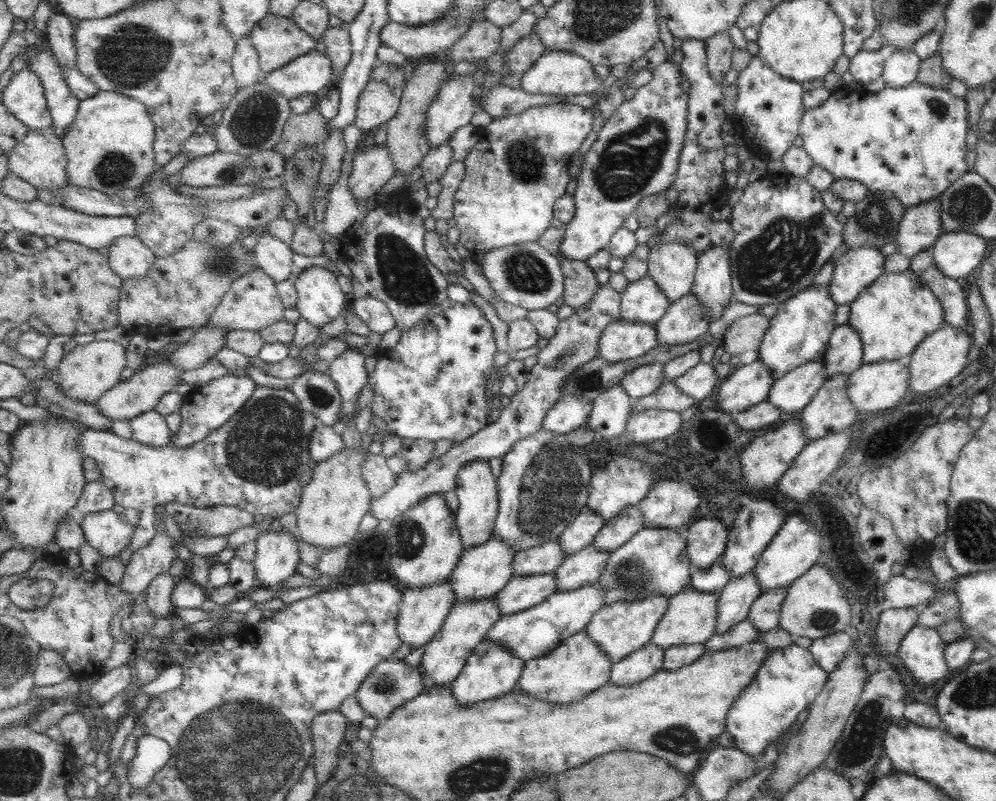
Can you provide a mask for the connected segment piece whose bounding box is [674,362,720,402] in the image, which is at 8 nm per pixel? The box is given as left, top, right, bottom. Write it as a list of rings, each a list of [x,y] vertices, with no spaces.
[[[703,362],[689,370],[684,376],[675,378],[674,381],[686,395],[698,398],[699,402],[710,397],[714,386],[720,382],[716,376],[715,366],[712,363]]]

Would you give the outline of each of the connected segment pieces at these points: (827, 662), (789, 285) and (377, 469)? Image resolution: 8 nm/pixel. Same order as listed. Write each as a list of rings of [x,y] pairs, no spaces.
[[[842,631],[824,638],[812,639],[812,644],[807,649],[812,653],[814,660],[830,674],[836,670],[840,659],[844,658],[854,643],[853,637]]]
[[[774,171],[748,183],[743,191],[742,198],[732,207],[732,217],[729,219],[735,232],[729,252],[735,298],[738,302],[750,306],[779,306],[792,298],[792,295],[814,284],[818,271],[829,261],[834,250],[843,244],[844,224],[823,205],[820,191],[810,186],[805,178],[790,175],[785,171]]]
[[[368,444],[364,452],[366,452],[364,478],[369,482],[375,498],[383,498],[392,490],[392,487],[397,485],[398,475],[389,466],[388,457],[372,453]]]

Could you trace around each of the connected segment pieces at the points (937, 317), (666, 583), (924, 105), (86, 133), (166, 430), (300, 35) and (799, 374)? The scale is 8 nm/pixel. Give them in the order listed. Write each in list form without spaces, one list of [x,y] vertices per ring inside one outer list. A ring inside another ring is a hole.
[[[907,269],[882,273],[849,304],[848,324],[860,335],[863,363],[898,361],[908,365],[916,346],[945,322],[944,309],[936,295]]]
[[[644,528],[628,544],[611,553],[611,561],[598,583],[602,583],[604,590],[607,590],[607,604],[656,595],[672,598],[692,585],[692,567],[688,542],[678,529]]]
[[[914,81],[900,88],[885,87],[875,93],[862,89],[842,87],[832,91],[820,105],[805,109],[799,126],[803,149],[816,165],[833,174],[836,179],[850,179],[862,183],[868,191],[888,192],[906,207],[924,201],[937,200],[948,186],[954,184],[964,173],[966,165],[966,134],[970,128],[967,119],[967,102],[956,97],[948,88],[933,87]]]
[[[101,91],[81,101],[78,118],[63,138],[69,154],[69,179],[76,186],[94,188],[106,194],[120,194],[125,188],[139,189],[151,179],[153,172],[161,168],[155,151],[156,139],[157,126],[148,112],[148,106],[119,92]]]
[[[152,410],[136,416],[130,423],[135,440],[154,447],[173,445],[175,432],[164,414]]]
[[[272,12],[253,30],[253,41],[254,48],[260,54],[262,69],[267,74],[284,69],[284,66],[290,65],[318,48],[318,39],[304,30],[293,17],[278,16]]]
[[[823,361],[807,362],[806,364],[789,370],[782,378],[775,380],[772,388],[770,388],[770,395],[768,396],[767,401],[773,406],[776,406],[780,412],[798,416],[811,402],[812,397],[818,393],[821,384],[828,378],[829,376],[827,375]]]

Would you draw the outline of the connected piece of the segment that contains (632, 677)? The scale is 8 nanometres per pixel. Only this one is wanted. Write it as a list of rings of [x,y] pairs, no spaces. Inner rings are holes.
[[[652,641],[642,650],[632,653],[613,667],[612,684],[616,686],[636,686],[639,682],[654,677],[665,668],[667,650]]]

